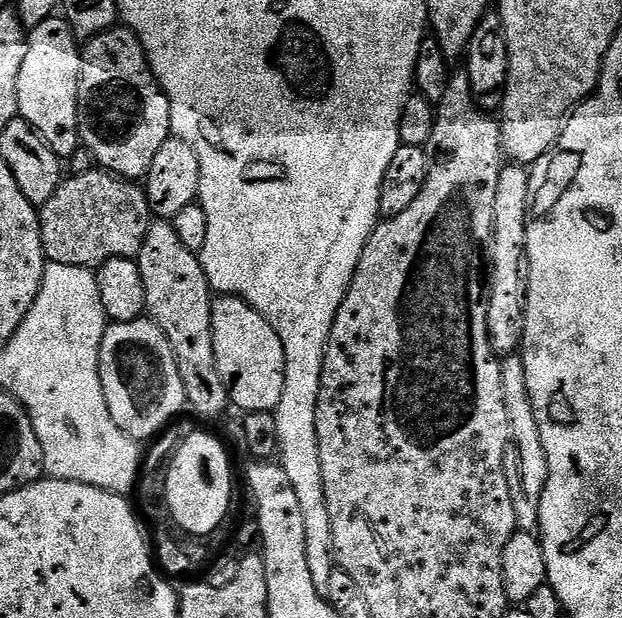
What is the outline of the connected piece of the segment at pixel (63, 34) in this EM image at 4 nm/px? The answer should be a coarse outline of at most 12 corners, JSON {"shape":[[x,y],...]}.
{"shape":[[63,16],[29,32],[19,116],[61,159],[82,145],[81,46]]}

